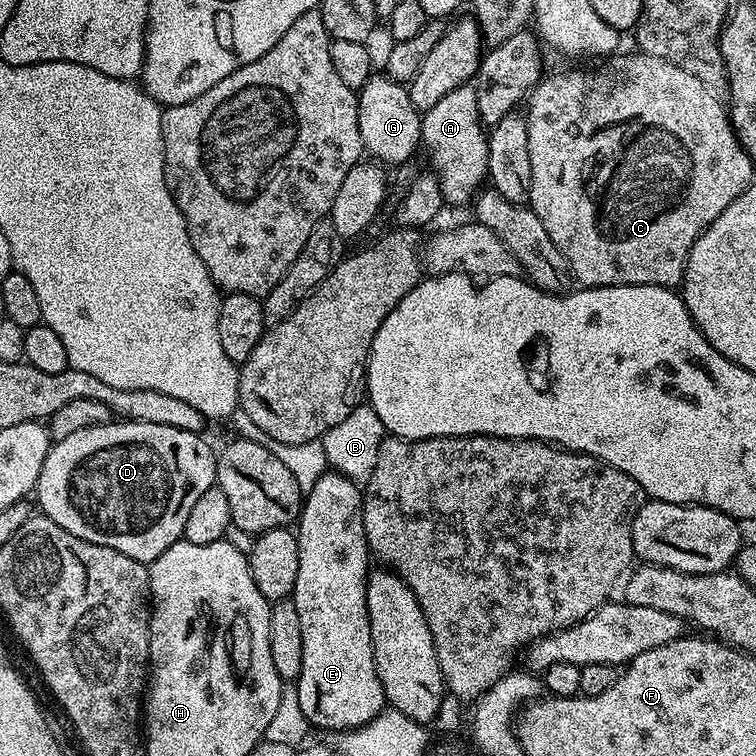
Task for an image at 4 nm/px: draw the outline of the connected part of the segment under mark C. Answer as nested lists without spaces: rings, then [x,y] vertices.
[[[633,50],[629,56],[620,56],[621,54],[613,54],[603,61],[601,68],[592,68],[589,72],[564,72],[561,76],[545,75],[540,83],[532,89],[527,97],[528,112],[526,111],[526,138],[528,139],[528,149],[530,150],[530,190],[528,191],[528,204],[534,214],[538,214],[538,219],[542,221],[542,226],[546,226],[546,234],[550,234],[550,242],[554,242],[554,246],[558,246],[558,250],[564,256],[565,262],[568,263],[569,273],[577,280],[577,285],[586,288],[601,288],[602,286],[626,286],[627,284],[637,284],[638,286],[662,286],[663,288],[675,289],[677,285],[684,279],[684,271],[686,270],[686,262],[690,250],[694,246],[696,239],[705,232],[710,226],[710,222],[714,218],[718,218],[718,214],[722,214],[722,210],[726,210],[726,206],[730,206],[730,202],[734,202],[734,198],[738,198],[738,194],[742,194],[748,189],[748,185],[753,183],[754,166],[750,162],[750,158],[745,154],[740,143],[736,141],[736,132],[732,128],[732,121],[729,113],[722,109],[721,101],[716,100],[710,90],[706,90],[706,86],[702,86],[702,82],[698,82],[698,78],[694,78],[694,74],[686,74],[686,70],[682,70],[678,66],[674,66],[669,60],[662,58],[654,58],[647,56],[645,52]]]

